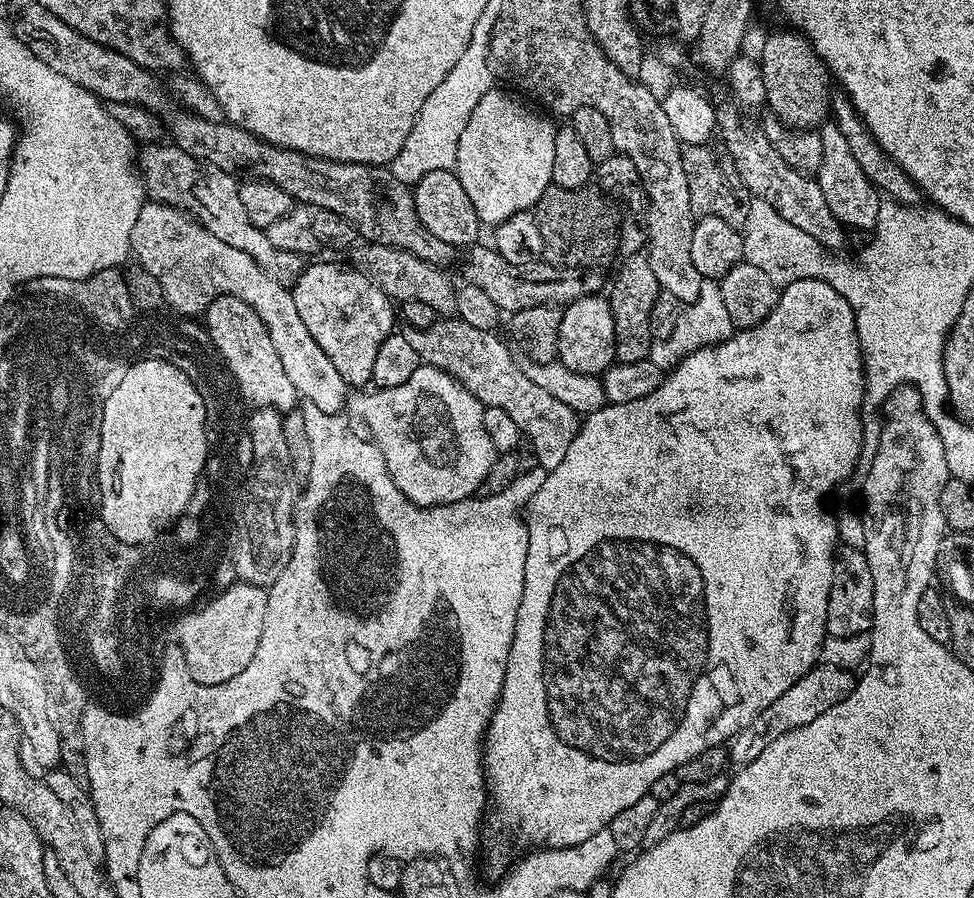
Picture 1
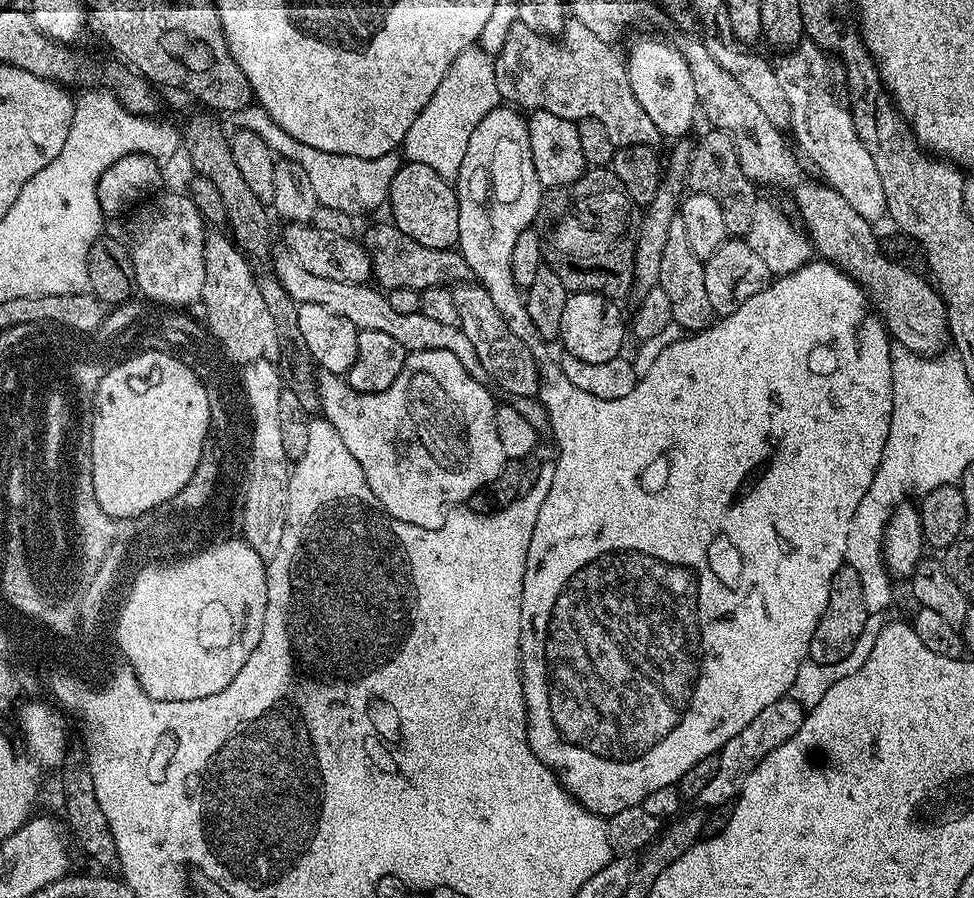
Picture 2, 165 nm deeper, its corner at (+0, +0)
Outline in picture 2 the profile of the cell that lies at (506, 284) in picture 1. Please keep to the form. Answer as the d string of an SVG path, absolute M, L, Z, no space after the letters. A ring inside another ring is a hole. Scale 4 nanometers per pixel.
M391 222L374 225L362 236L362 243L368 249L368 257L372 260L371 279L384 290L409 288L422 293L428 288L463 284L470 276L466 258L461 252L451 248L422 246L422 242L414 242L414 238L402 234L402 230L398 230Z

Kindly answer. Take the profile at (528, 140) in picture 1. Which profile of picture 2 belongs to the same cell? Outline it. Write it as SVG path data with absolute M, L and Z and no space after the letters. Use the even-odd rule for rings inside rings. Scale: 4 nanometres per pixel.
M501 106L490 110L490 114L486 114L486 118L482 118L482 122L478 122L478 126L474 126L474 130L470 134L470 142L466 145L466 155L462 158L462 166L454 181L454 187L458 202L458 238L460 239L458 251L466 258L469 273L487 290L494 306L498 306L506 326L526 347L532 350L532 357L539 362L542 383L538 399L540 405L546 410L548 428L550 433L552 432L553 438L556 439L557 450L560 451L560 457L554 460L550 494L546 494L546 502L542 502L542 510L538 510L538 522L534 522L534 534L530 534L530 550L526 550L526 574L522 582L520 673L528 711L528 741L537 758L556 773L556 777L564 785L566 791L572 795L572 799L577 800L581 806L596 816L607 818L618 814L618 810L641 807L646 794L650 794L653 790L659 790L661 786L679 785L682 774L686 774L686 770L690 770L690 766L694 766L694 762L702 762L702 758L717 755L722 745L730 742L730 738L734 738L734 734L738 734L738 730L745 728L759 712L766 710L766 706L770 706L770 702L783 700L791 693L794 678L798 678L798 666L802 666L808 659L810 638L814 638L814 630L822 618L822 610L826 610L826 601L830 599L830 582L836 571L845 563L846 534L850 534L850 518L854 518L854 510L858 510L858 502L862 502L866 490L870 490L870 482L874 482L878 462L882 462L882 450L886 450L886 438L890 434L890 418L892 417L893 345L890 343L888 329L884 327L883 320L876 315L872 305L868 303L864 291L835 264L829 264L827 260L816 258L790 274L775 277L765 288L758 290L758 294L754 294L754 298L746 298L746 302L742 302L742 306L738 306L738 310L734 310L734 314L719 317L702 332L681 335L678 342L666 346L666 350L662 350L662 354L658 354L658 358L654 358L654 366L650 366L650 370L646 370L646 374L637 379L634 390L630 390L630 394L613 400L594 398L594 394L586 394L586 390L578 390L578 386L574 386L570 382L570 378L566 378L566 374L562 374L560 365L555 359L543 360L545 341L538 334L534 322L530 322L530 314L524 305L525 293L514 282L510 270L510 257L514 255L514 242L518 242L518 234L533 227L542 195L532 157L528 121L515 107Z

